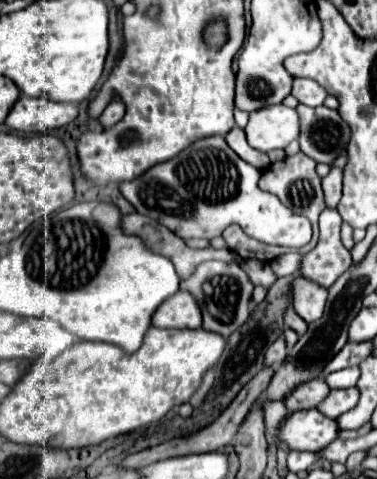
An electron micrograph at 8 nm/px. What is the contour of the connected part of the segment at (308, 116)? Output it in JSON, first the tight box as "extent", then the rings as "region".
{"extent":[296,106,350,164],"region":[[[296,106],[300,118],[300,148],[304,154],[314,158],[316,162],[332,164],[336,156],[346,150],[350,140],[350,128],[342,122],[336,110],[326,106],[310,108],[310,106]]]}

